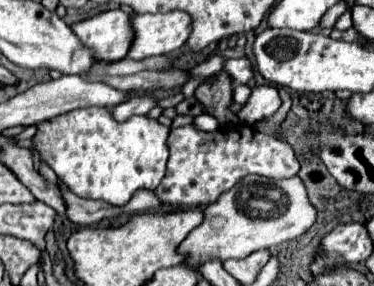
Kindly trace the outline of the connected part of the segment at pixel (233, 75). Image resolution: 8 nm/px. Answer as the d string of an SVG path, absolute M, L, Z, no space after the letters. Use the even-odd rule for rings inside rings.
M232 58L232 60L226 60L224 66L222 66L222 70L230 76L234 88L240 86L240 84L246 84L246 82L254 76L252 64L250 64L250 60L246 60L246 58Z

